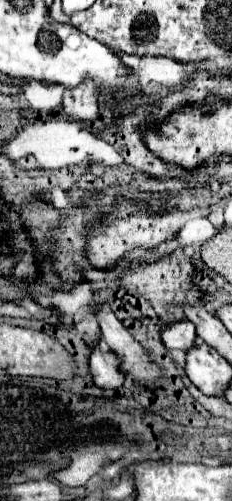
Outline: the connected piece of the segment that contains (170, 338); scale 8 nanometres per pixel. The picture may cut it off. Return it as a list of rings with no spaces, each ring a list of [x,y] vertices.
[[[174,321],[170,325],[164,325],[160,337],[162,337],[162,343],[164,343],[166,349],[188,351],[196,343],[194,323],[190,323],[190,321]]]

